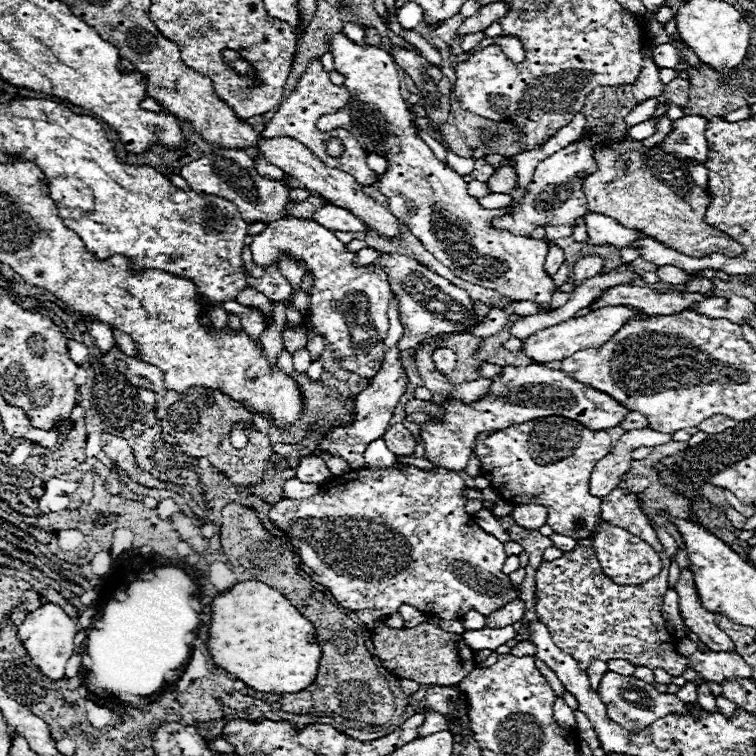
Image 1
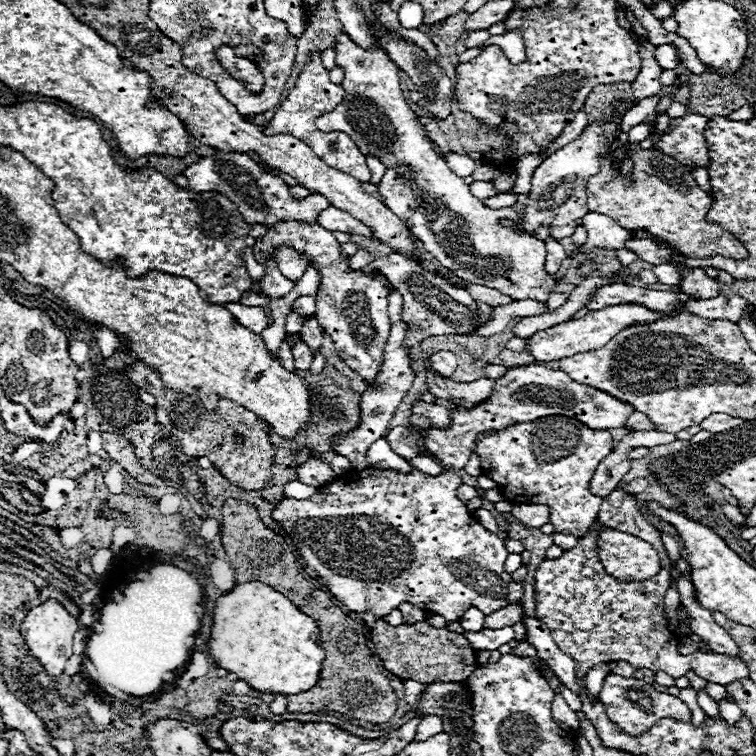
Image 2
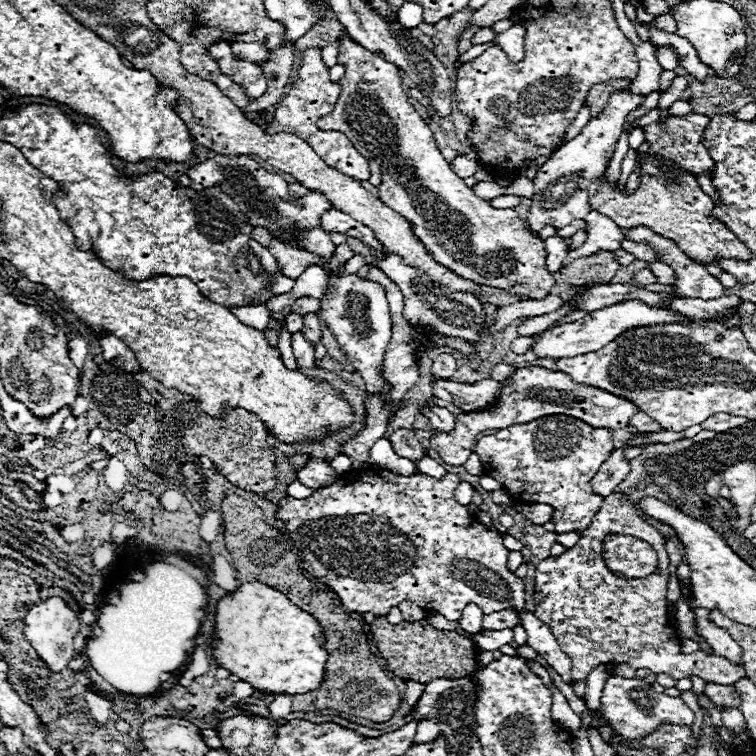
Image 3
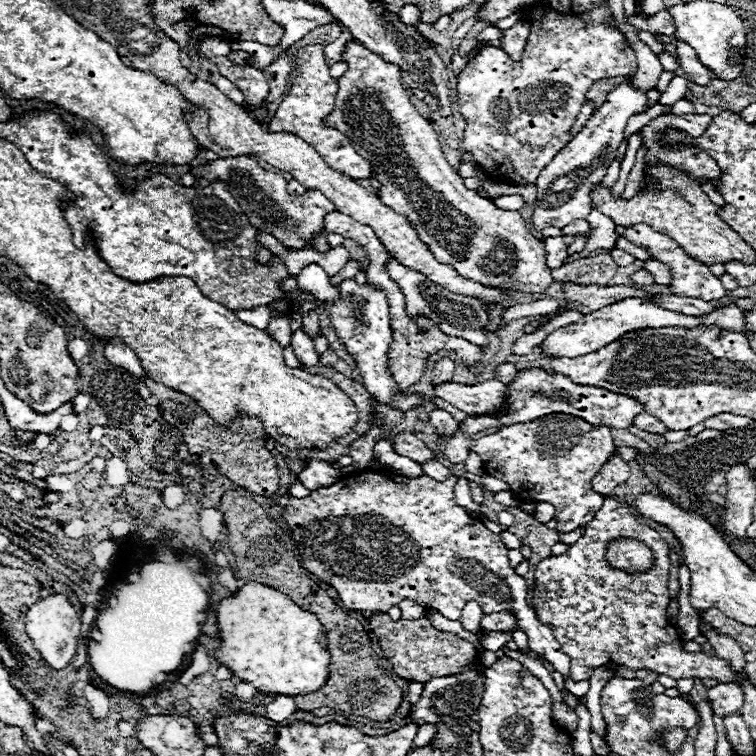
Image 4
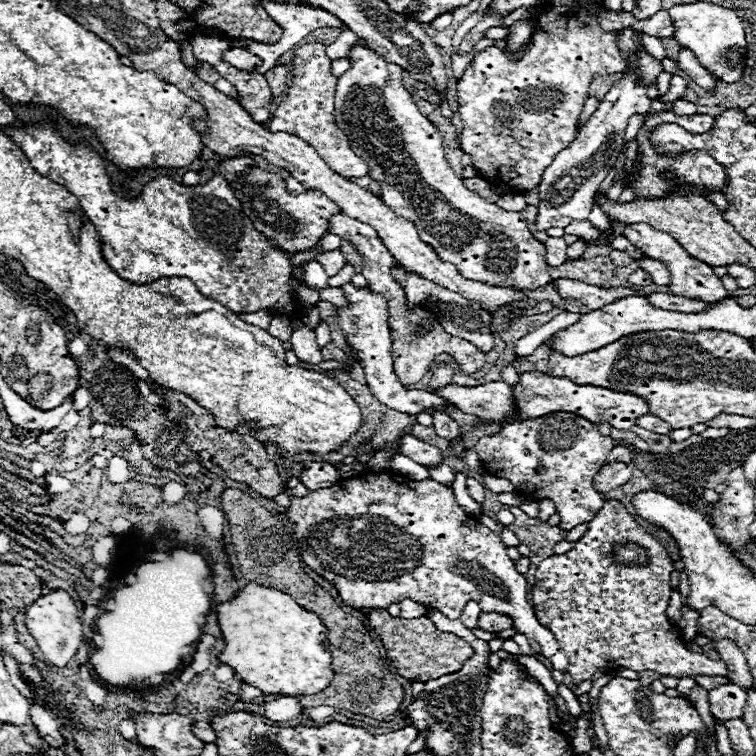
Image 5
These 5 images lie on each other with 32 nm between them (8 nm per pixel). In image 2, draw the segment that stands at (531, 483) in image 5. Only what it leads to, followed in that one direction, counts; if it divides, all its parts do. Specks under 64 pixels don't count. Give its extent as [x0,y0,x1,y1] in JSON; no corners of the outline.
[474,416,612,538]

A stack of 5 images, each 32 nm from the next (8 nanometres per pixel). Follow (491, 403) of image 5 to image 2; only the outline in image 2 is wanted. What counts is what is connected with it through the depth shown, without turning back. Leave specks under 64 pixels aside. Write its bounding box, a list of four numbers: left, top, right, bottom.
[424,364,494,408]

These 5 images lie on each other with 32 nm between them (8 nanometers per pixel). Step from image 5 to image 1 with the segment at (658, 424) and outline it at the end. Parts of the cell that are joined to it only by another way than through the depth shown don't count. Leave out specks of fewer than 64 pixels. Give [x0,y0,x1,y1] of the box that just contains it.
[620,412,648,430]

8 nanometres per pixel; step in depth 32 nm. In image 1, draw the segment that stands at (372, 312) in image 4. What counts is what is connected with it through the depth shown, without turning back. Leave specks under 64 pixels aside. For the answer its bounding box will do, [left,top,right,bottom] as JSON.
[250,216,392,378]

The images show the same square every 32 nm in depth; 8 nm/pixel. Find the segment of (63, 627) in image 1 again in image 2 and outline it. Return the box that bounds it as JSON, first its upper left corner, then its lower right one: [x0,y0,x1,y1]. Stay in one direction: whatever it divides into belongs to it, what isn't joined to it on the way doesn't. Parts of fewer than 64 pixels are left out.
[20,600,78,676]

